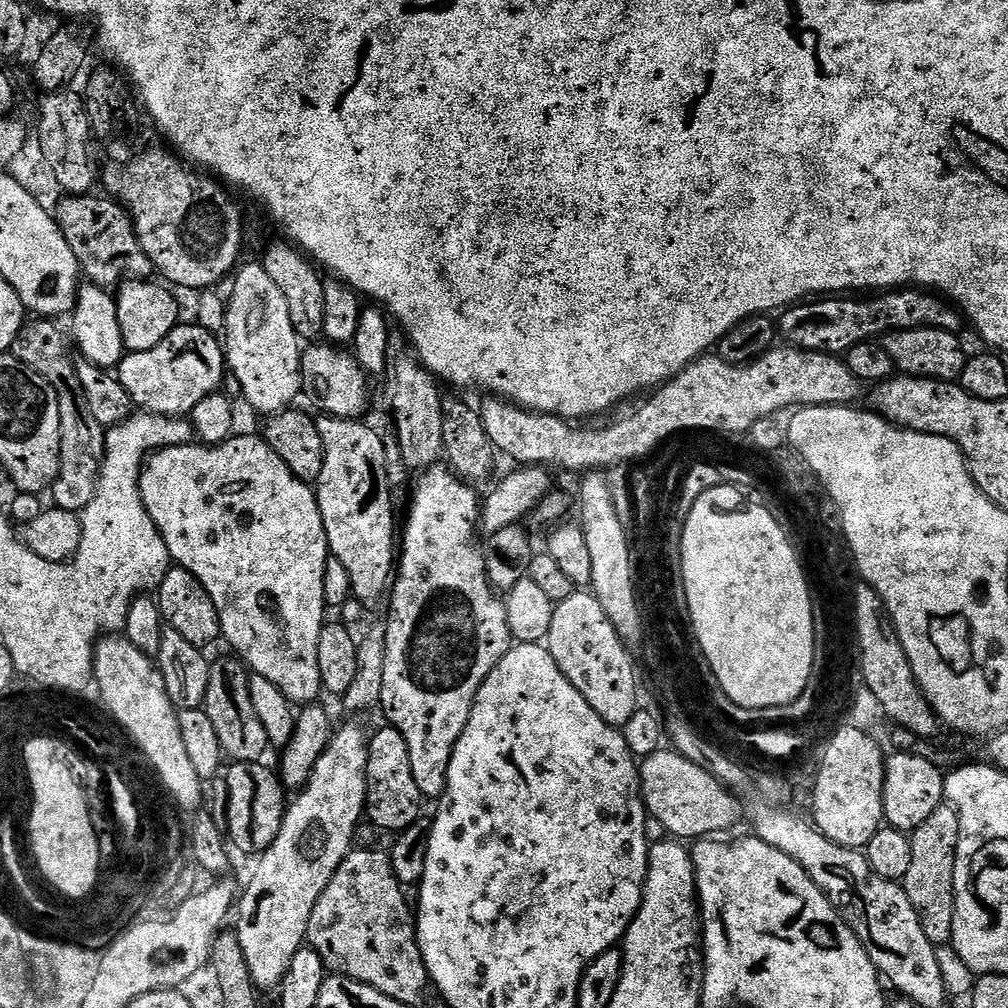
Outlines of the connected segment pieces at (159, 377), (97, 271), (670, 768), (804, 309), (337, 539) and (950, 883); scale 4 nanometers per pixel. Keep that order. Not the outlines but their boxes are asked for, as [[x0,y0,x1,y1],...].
[[118,322,226,417],[54,194,155,288],[639,750,742,842],[778,290,962,354],[314,415,398,600],[902,802,960,946]]

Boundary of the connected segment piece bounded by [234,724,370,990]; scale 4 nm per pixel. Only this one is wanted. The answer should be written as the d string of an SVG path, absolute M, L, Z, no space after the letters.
M344 724L335 729L329 740L326 750L318 758L318 762L314 766L314 770L310 774L307 784L295 793L296 801L287 805L284 821L278 830L278 838L274 838L274 842L265 850L259 853L256 864L256 869L252 872L252 877L248 880L248 885L242 888L242 895L238 900L238 907L234 912L234 920L236 916L236 925L234 931L237 934L238 942L241 943L241 952L245 956L245 964L249 970L249 978L257 989L272 988L272 990L279 989L280 985L284 983L284 975L290 966L290 958L294 958L294 954L298 954L298 950L305 947L306 937L308 934L308 923L310 922L310 914L314 910L314 906L318 902L318 898L322 896L322 890L326 890L326 886L330 886L330 878L334 878L334 874L338 870L338 866L346 859L348 853L353 851L354 844L352 844L352 835L356 832L356 827L359 826L360 820L365 819L366 813L364 810L364 803L366 802L366 762L368 761L368 741L370 739L369 733L363 732L356 724Z

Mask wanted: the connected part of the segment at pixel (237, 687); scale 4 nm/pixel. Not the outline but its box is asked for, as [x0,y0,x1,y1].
[202,659,269,762]

